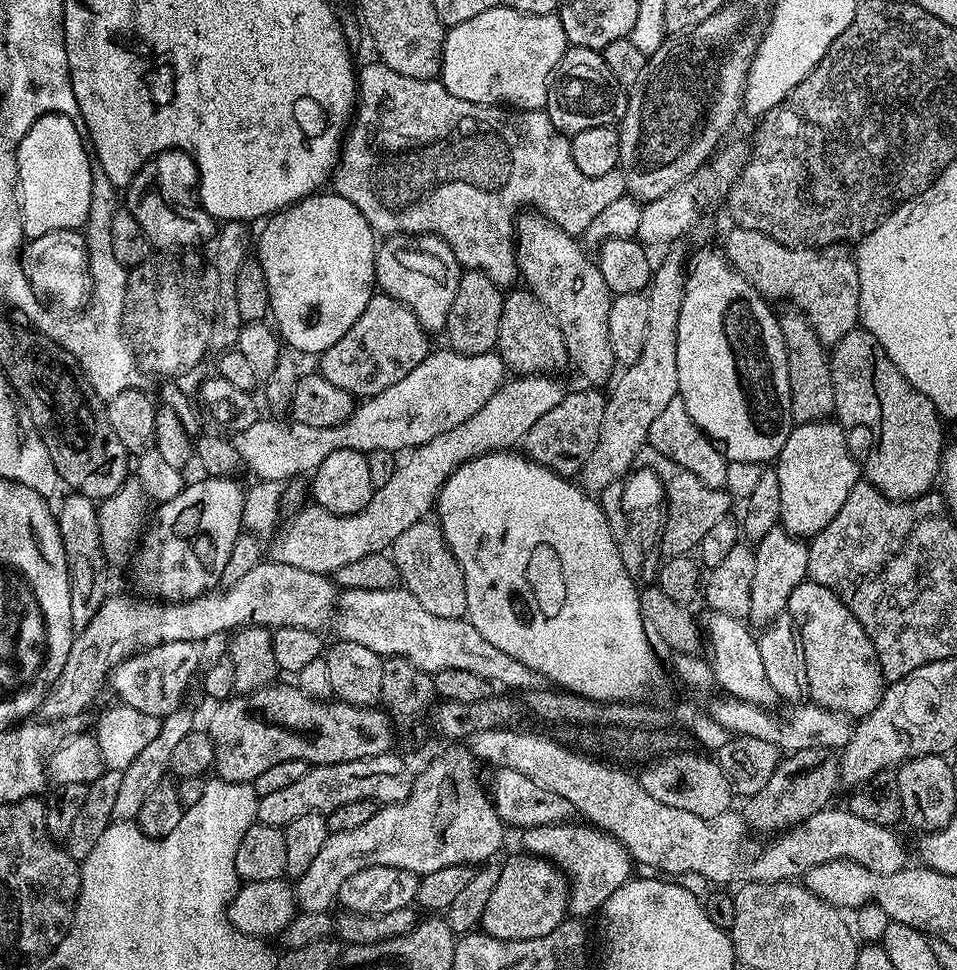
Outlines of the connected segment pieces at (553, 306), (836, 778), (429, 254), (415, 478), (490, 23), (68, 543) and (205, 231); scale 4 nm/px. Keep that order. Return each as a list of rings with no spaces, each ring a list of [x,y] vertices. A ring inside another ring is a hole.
[[[524,210],[516,217],[516,267],[523,287],[533,292],[546,311],[556,319],[566,342],[571,367],[577,368],[592,386],[604,386],[618,361],[610,346],[608,311],[613,295],[608,291],[595,259],[583,252],[581,241],[564,232],[535,210]]]
[[[811,748],[789,752],[770,774],[770,782],[758,794],[743,801],[742,815],[749,829],[761,828],[767,834],[776,834],[800,824],[833,803],[832,795],[840,783],[840,757],[830,748]]]
[[[390,236],[376,249],[376,288],[409,308],[429,334],[445,331],[461,273],[454,250],[437,236]]]
[[[555,375],[522,376],[505,379],[500,389],[490,394],[486,406],[478,410],[462,426],[430,438],[430,442],[413,448],[407,453],[408,461],[401,463],[393,472],[390,482],[372,493],[370,502],[349,516],[339,516],[326,510],[309,506],[304,508],[272,540],[271,559],[286,566],[298,566],[298,570],[335,574],[342,566],[366,558],[366,554],[388,552],[402,530],[414,526],[433,511],[440,485],[448,481],[448,475],[467,460],[473,460],[487,452],[512,450],[524,436],[558,402],[562,402],[566,385]]]
[[[491,8],[447,29],[438,79],[454,98],[466,98],[466,102],[540,110],[548,103],[549,83],[569,47],[559,15],[531,16]]]
[[[69,491],[68,497],[61,502],[56,512],[58,530],[62,534],[62,546],[68,559],[68,577],[70,578],[70,618],[73,629],[79,630],[90,626],[90,622],[103,606],[109,595],[108,576],[104,573],[106,561],[100,549],[98,534],[97,501],[80,492]]]
[[[155,163],[143,164],[136,177],[126,189],[128,204],[126,211],[142,226],[142,234],[146,234],[149,245],[156,250],[192,250],[195,244],[204,244],[213,239],[218,231],[218,222],[199,206],[173,204],[166,202],[160,190],[160,179],[156,177]]]

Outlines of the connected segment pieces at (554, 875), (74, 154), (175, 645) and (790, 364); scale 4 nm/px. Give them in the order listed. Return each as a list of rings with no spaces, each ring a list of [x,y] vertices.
[[[519,855],[500,864],[498,882],[486,902],[486,910],[482,910],[479,927],[494,938],[542,938],[569,915],[567,875],[541,856]]]
[[[49,114],[34,122],[34,126],[14,150],[14,178],[17,183],[14,194],[14,220],[21,224],[21,229],[17,232],[16,246],[24,238],[50,234],[52,228],[90,228],[96,190],[96,174],[93,172],[95,161],[96,151],[86,130],[86,122],[82,122],[80,114]]]
[[[175,640],[135,652],[112,670],[110,688],[116,691],[121,705],[142,710],[142,714],[168,716],[185,703],[184,691],[192,680],[192,675],[201,671],[200,645],[194,640]]]
[[[781,311],[778,319],[782,330],[782,342],[786,346],[786,370],[790,378],[790,410],[793,421],[796,424],[809,424],[815,420],[827,420],[836,411],[829,353],[818,334],[814,334],[803,312],[787,311]]]

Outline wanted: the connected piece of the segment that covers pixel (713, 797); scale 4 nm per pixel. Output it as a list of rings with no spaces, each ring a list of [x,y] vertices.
[[[677,750],[671,754],[661,755],[651,762],[645,763],[638,779],[642,790],[650,794],[650,798],[658,798],[666,806],[674,806],[678,810],[686,810],[686,814],[698,814],[698,818],[713,820],[733,807],[734,793],[732,784],[715,759],[699,756],[696,752]]]

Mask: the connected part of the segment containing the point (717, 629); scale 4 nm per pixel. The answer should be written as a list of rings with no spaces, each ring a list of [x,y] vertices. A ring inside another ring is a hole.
[[[705,611],[705,616],[699,617],[698,623],[706,641],[706,659],[712,666],[712,679],[715,687],[721,688],[721,693],[733,696],[735,700],[772,706],[777,703],[774,686],[766,679],[766,669],[762,663],[762,650],[757,633],[744,620],[730,618],[730,614]]]

